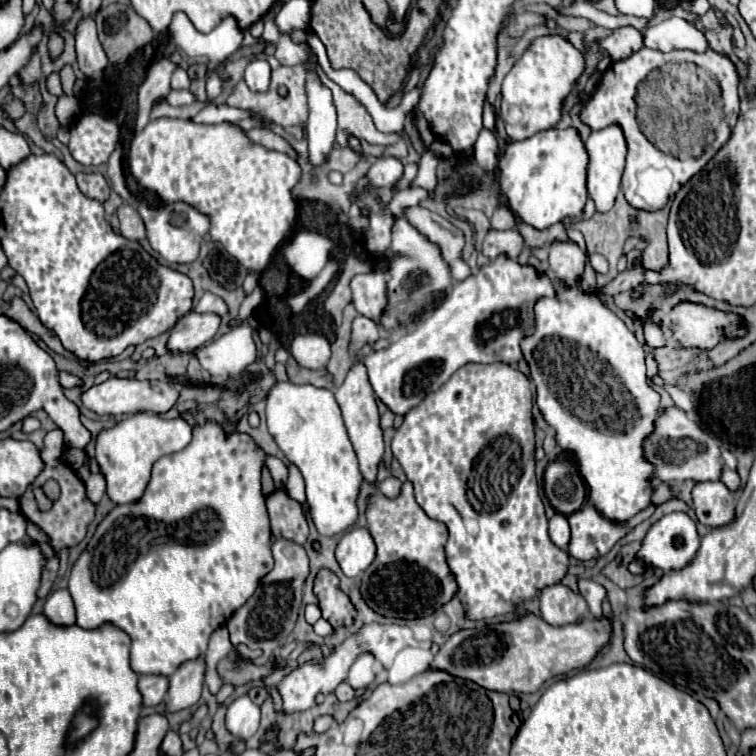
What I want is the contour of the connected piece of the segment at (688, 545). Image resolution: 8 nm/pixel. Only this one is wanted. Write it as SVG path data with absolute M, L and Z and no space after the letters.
M671 512L671 514L663 516L661 520L657 520L649 528L649 532L647 532L643 544L641 544L641 550L627 564L627 568L629 568L631 574L643 574L647 568L661 568L663 572L681 570L681 568L685 568L693 562L693 556L697 554L699 542L701 540L699 540L695 522L685 512Z

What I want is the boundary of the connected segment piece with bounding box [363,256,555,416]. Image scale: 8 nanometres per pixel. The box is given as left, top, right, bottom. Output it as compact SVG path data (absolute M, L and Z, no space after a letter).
M499 256L491 264L479 268L475 274L471 274L467 280L457 282L453 290L447 294L447 298L435 308L435 312L419 322L415 330L409 330L403 334L397 342L393 342L389 348L383 348L379 352L371 352L363 358L363 364L369 374L369 384L373 386L375 396L397 416L405 416L411 408L415 408L429 392L435 392L449 380L449 376L459 370L461 366L469 362L479 364L491 364L491 362L505 362L505 364L517 364L521 356L519 342L523 336L533 332L535 316L533 316L533 304L539 296L555 296L555 286L549 276L539 276L535 268L521 266L515 260L509 260L505 256Z

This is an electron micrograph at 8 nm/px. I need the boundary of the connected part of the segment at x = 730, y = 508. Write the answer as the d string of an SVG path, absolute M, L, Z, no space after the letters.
M697 482L693 488L697 520L707 528L721 528L733 522L735 496L723 482Z

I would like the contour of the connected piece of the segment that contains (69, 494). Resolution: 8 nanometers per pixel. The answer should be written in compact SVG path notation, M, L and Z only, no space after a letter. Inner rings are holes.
M51 430L47 432L45 436L45 448L41 450L41 458L45 462L45 470L43 474L37 477L37 482L34 482L31 486L27 488L27 492L19 498L19 504L21 504L21 514L31 520L33 524L37 524L49 538L51 538L51 546L59 552L61 548L71 548L71 546L77 546L85 534L87 534L87 526L93 522L93 516L95 516L95 504L91 504L87 498L85 498L85 486L83 482L77 478L77 474L59 460L61 452L65 450L65 444L63 444L63 432L61 430ZM55 480L61 488L61 496L53 502L51 510L47 512L41 512L37 508L37 502L35 502L33 488L42 487L44 482Z

